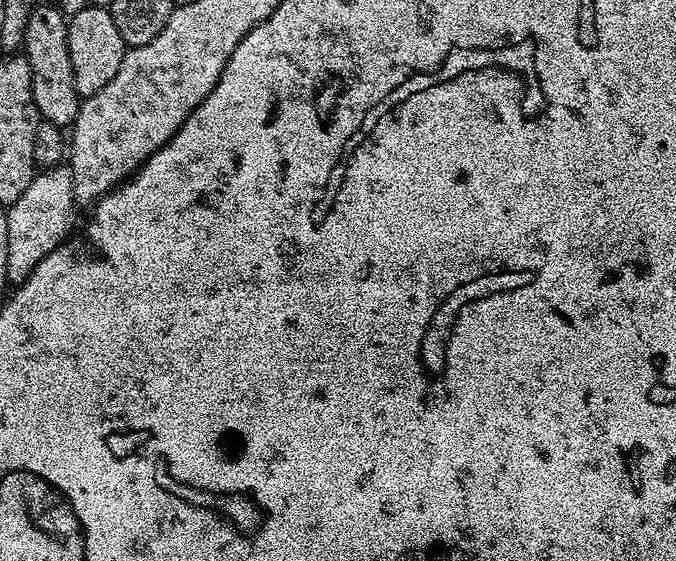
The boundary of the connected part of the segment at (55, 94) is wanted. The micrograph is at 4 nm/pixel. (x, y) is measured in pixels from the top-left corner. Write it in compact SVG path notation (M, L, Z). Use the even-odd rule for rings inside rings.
M41 3L30 14L22 54L30 62L34 106L40 112L40 119L48 120L64 130L76 120L82 98L76 93L74 66L70 66L68 20L59 8L48 4Z

